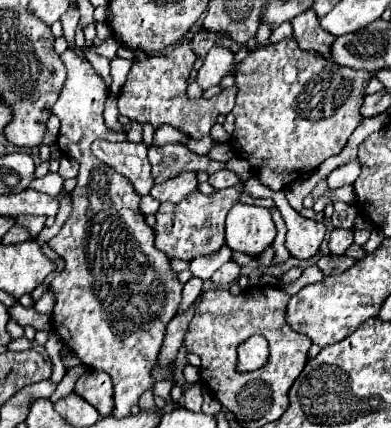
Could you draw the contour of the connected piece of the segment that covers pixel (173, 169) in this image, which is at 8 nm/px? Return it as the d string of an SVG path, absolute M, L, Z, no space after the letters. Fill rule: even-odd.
M166 144L166 146L150 146L148 159L151 164L154 184L162 184L182 172L206 172L214 174L224 168L224 162L214 162L208 156L200 156L190 152L182 144Z

